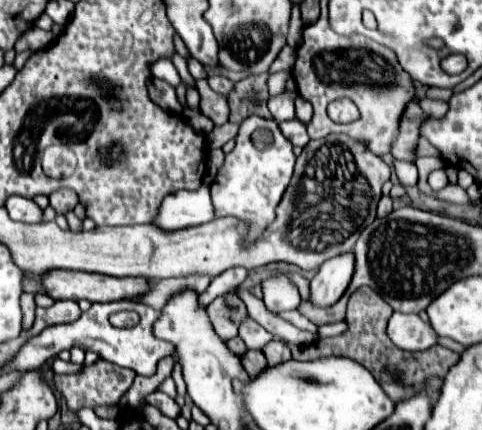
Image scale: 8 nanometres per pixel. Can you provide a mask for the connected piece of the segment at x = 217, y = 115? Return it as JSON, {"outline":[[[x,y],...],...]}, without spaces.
{"outline":[[[206,79],[196,81],[198,93],[200,93],[200,111],[214,121],[214,125],[224,125],[228,121],[228,103],[224,97],[212,93]]]}

